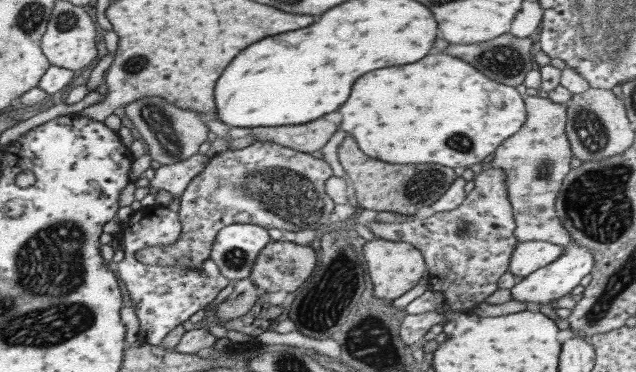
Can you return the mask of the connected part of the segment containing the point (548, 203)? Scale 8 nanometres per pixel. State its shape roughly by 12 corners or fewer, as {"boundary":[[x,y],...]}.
{"boundary":[[523,96],[497,146],[517,242],[564,247],[555,200],[571,152],[567,105]]}

